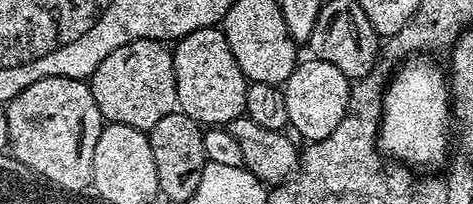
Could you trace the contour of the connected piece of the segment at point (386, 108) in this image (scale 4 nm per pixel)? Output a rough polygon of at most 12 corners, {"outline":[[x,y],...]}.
{"outline":[[408,60],[383,90],[378,148],[442,162],[453,129],[444,70]]}

